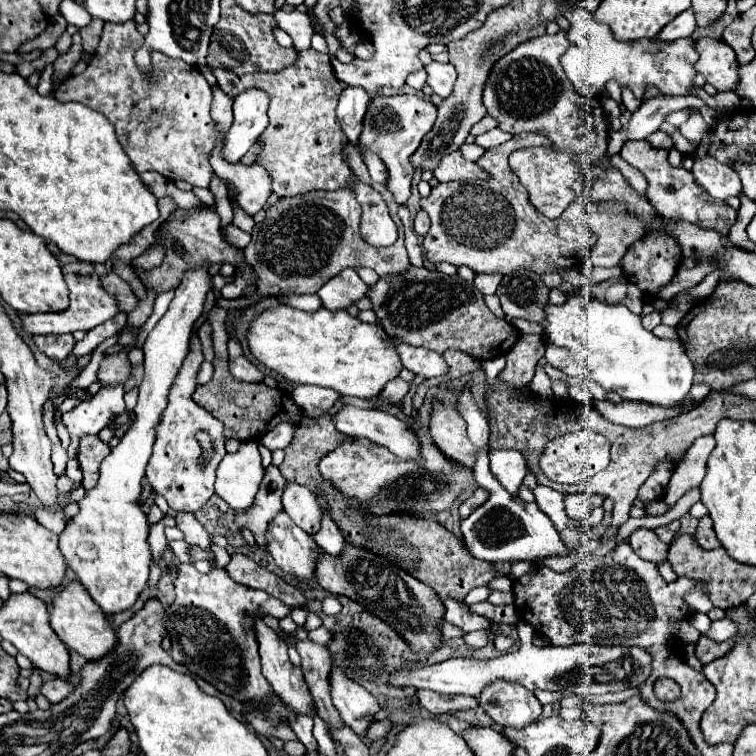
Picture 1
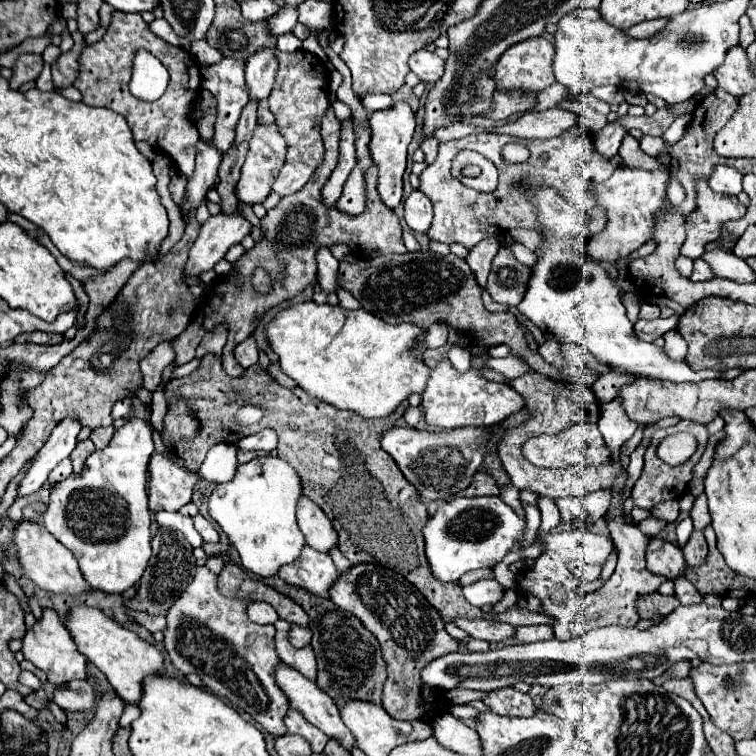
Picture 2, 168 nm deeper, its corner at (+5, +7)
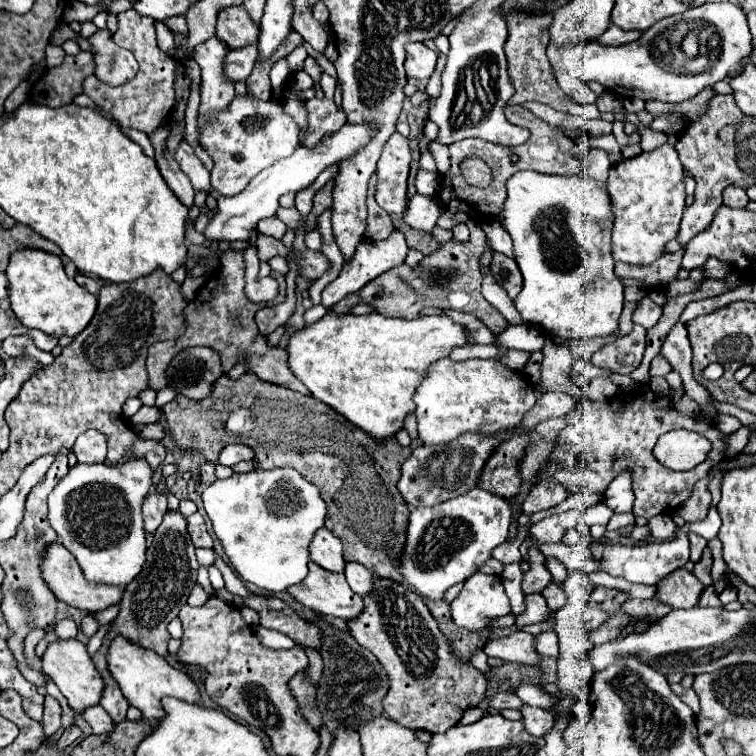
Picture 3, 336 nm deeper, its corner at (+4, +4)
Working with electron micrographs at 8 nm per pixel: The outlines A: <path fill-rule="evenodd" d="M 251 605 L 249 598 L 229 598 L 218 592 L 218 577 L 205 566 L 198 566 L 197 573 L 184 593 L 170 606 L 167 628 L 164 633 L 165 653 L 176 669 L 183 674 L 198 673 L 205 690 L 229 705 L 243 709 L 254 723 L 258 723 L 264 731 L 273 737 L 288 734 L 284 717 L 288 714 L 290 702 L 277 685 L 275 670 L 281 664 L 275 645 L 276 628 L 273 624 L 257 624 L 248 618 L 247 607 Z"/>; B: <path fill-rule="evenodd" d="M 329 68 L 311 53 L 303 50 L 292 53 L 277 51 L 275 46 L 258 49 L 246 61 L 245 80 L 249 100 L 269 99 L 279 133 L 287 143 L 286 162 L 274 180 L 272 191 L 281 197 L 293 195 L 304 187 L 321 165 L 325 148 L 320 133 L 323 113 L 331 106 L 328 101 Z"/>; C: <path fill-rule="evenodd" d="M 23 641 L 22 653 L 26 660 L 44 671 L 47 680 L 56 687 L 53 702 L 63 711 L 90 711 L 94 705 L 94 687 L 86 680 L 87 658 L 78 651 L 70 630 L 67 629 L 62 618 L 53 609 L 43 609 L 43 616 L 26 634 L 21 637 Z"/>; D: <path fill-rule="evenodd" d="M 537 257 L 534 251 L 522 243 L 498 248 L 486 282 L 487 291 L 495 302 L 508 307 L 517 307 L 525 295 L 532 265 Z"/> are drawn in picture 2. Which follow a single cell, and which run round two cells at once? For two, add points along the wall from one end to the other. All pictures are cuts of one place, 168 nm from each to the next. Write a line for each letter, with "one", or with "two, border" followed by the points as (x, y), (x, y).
A: one
B: two, border (278, 51), (278, 67), (268, 98)
C: two, border (85, 680), (75, 679), (56, 688)
D: two, border (506, 248), (510, 250), (511, 254), (519, 262), (526, 264), (530, 268)

